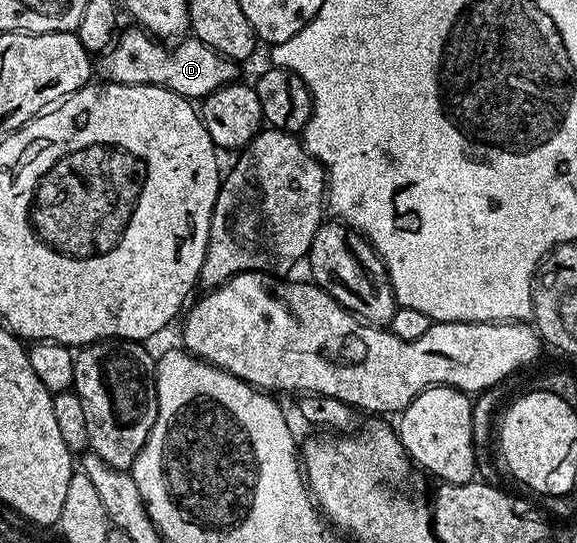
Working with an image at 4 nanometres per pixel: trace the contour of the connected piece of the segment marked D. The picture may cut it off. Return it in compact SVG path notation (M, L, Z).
M144 29L136 30L122 30L112 46L100 56L102 59L101 63L99 59L99 75L101 71L102 80L127 85L166 87L168 91L173 91L184 99L200 101L215 89L226 87L238 78L238 64L226 55L220 55L203 41L185 37L176 45L169 46Z

